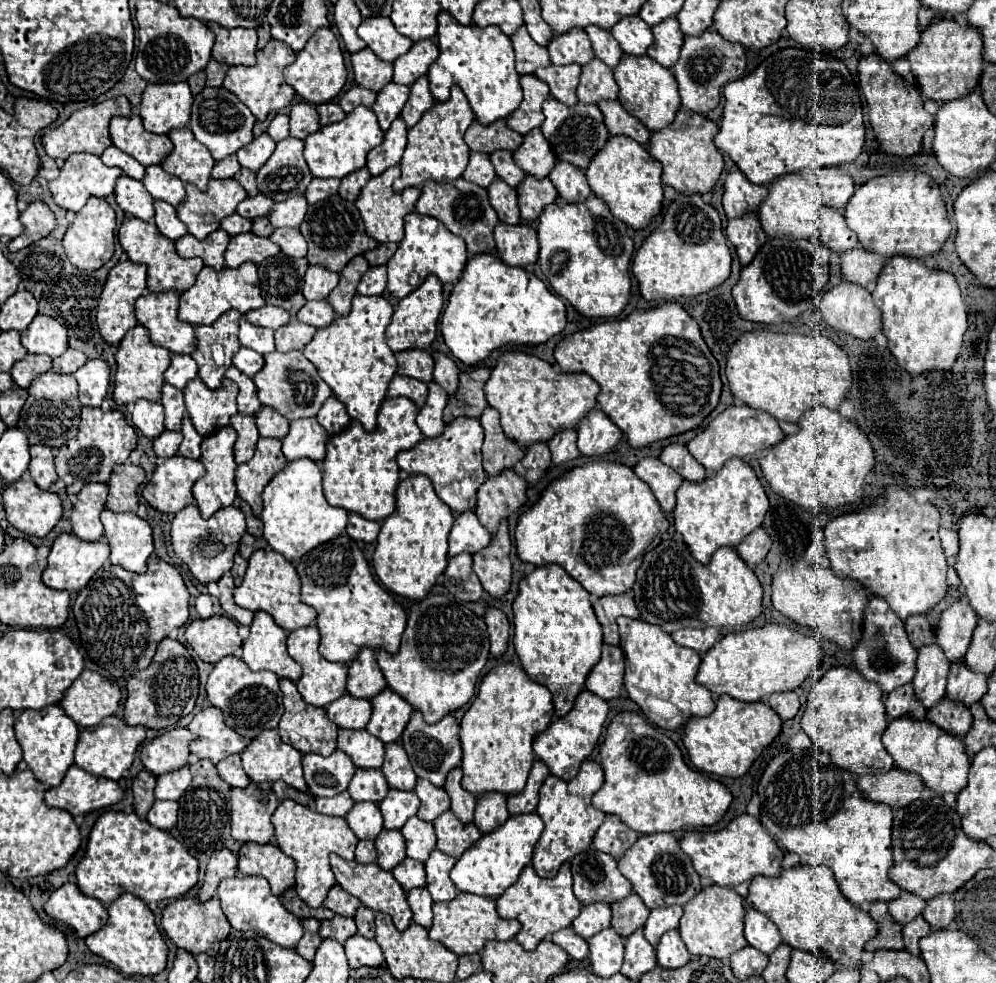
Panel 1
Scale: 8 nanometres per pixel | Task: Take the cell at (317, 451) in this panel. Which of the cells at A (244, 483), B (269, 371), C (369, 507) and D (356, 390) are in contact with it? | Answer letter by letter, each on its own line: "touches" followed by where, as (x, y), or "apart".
A: touches (282, 452)
B: touches (303, 418)
C: touches (325, 450)
D: apart

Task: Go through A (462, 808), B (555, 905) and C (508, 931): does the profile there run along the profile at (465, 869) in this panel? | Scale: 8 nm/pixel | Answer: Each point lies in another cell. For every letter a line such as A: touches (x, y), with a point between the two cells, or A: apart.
A: apart
B: touches (513, 883)
C: touches (477, 894)

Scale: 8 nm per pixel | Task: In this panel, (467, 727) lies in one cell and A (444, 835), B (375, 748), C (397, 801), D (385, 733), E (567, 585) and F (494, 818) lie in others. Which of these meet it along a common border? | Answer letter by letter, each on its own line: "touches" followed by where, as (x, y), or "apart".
A: apart
B: apart
C: apart
D: apart
E: touches (540, 685)
F: touches (495, 792)

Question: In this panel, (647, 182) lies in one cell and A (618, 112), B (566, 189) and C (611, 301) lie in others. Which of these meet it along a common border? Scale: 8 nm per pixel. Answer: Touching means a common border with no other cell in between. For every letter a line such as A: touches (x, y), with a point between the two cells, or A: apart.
A: touches (630, 138)
B: touches (587, 182)
C: touches (609, 210)

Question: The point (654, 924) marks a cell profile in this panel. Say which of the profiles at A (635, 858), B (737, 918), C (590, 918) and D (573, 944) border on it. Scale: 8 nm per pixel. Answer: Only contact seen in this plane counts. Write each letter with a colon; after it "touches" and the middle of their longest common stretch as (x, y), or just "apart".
A: touches (667, 906)
B: touches (681, 917)
C: apart
D: apart

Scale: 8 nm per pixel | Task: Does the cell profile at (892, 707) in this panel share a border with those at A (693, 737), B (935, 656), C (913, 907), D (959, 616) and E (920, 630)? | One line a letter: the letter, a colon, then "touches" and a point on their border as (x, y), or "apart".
A: apart
B: touches (917, 697)
C: apart
D: apart
E: apart

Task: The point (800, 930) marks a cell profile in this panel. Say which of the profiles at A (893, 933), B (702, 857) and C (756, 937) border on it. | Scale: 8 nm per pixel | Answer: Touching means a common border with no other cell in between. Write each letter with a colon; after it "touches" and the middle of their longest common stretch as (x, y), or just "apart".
A: touches (874, 936)
B: touches (767, 876)
C: touches (769, 920)

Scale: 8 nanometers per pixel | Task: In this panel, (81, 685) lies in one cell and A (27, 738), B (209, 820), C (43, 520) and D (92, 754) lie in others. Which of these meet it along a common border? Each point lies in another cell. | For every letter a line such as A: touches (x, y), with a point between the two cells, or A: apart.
A: touches (69, 717)
B: apart
C: apart
D: touches (99, 723)

